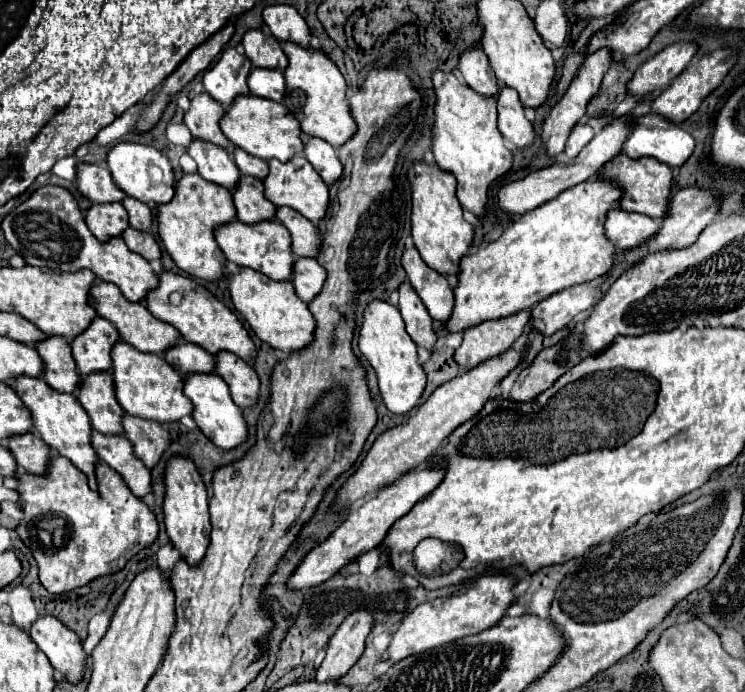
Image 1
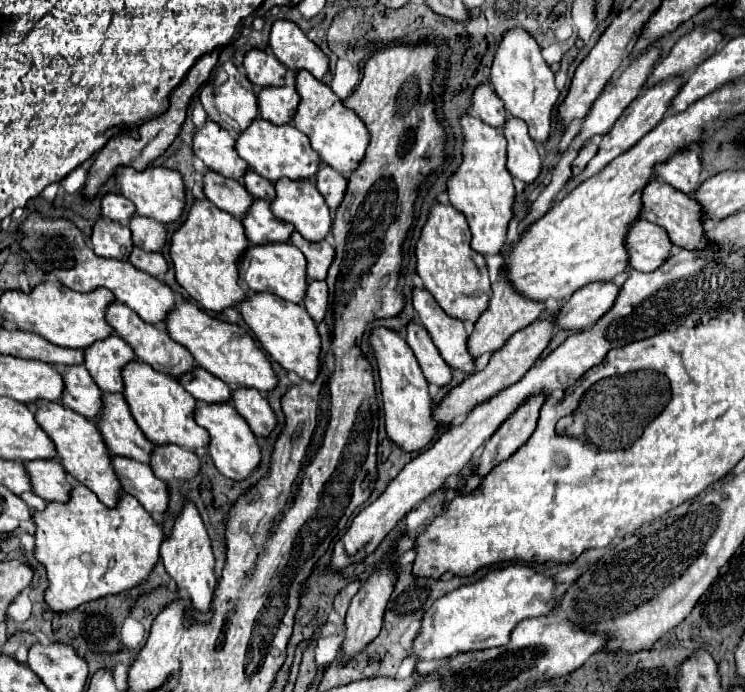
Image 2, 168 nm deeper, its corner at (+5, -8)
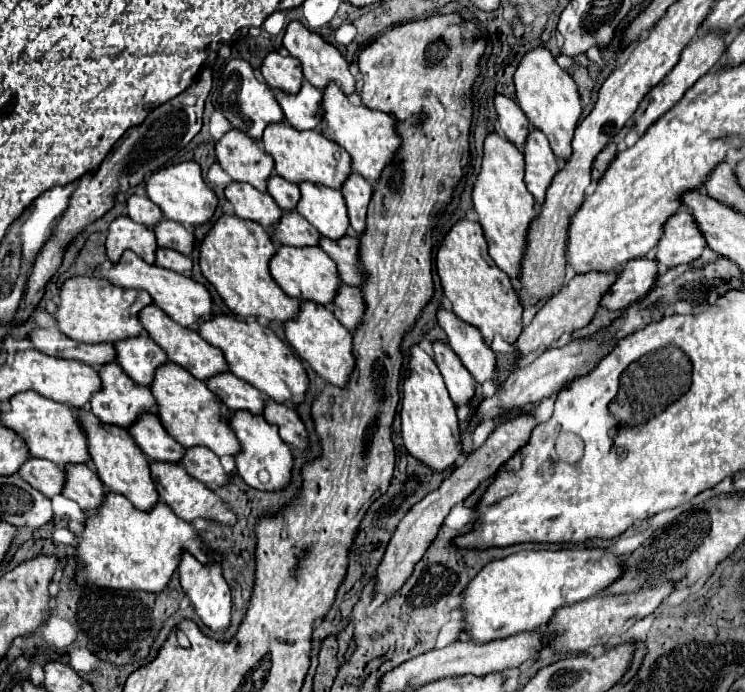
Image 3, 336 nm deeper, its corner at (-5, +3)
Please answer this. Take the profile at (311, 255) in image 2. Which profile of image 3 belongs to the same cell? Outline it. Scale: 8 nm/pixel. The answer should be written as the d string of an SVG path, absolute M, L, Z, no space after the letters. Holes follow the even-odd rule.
M323 237L321 249L337 263L341 281L351 287L361 287L365 283L363 269L359 263L359 239L357 237L343 237L339 241L327 241Z

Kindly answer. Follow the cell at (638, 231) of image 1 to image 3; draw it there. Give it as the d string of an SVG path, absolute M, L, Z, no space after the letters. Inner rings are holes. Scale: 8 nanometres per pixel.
M679 209L665 227L665 235L657 245L657 261L663 267L693 263L701 257L707 241L695 223L691 209Z

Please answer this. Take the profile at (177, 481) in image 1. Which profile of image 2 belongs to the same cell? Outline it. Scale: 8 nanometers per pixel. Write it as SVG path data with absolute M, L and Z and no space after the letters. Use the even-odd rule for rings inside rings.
M189 500L183 502L183 508L173 524L171 534L161 544L161 560L165 564L167 574L177 582L179 588L183 588L189 594L189 598L193 600L193 606L201 612L207 612L209 604L211 604L213 588L217 584L217 578L213 574L215 558L211 552L211 542L209 542L207 530L203 526L199 510L193 502L189 502Z

